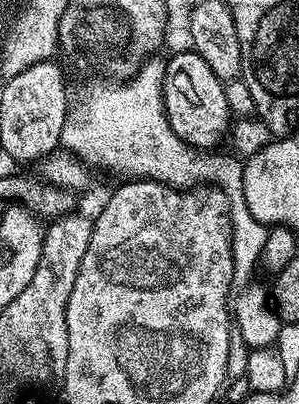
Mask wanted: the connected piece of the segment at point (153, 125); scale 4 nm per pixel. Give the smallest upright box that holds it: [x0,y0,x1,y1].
[61,55,267,291]

